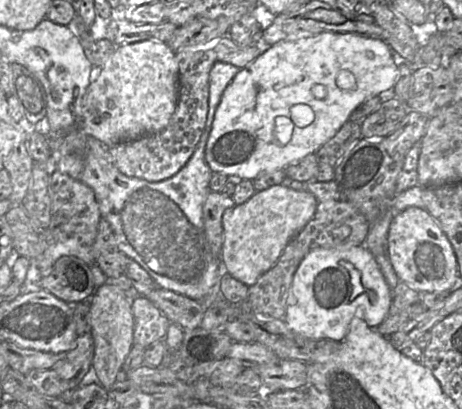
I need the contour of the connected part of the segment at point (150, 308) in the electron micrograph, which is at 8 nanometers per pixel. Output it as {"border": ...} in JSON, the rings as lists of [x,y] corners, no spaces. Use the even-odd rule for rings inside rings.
{"border":[[[138,295],[132,302],[132,312],[135,320],[134,344],[148,347],[165,338],[171,322],[148,298]]]}

